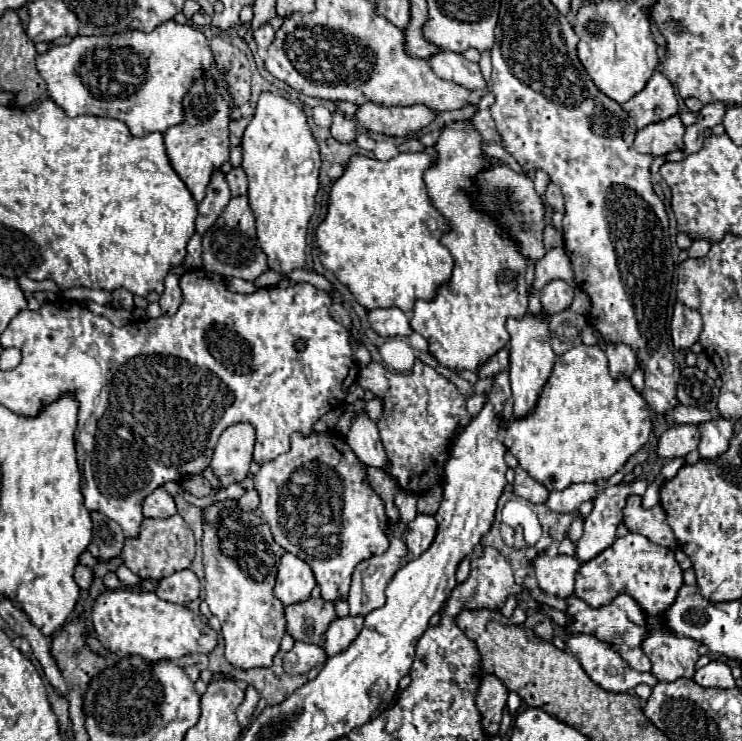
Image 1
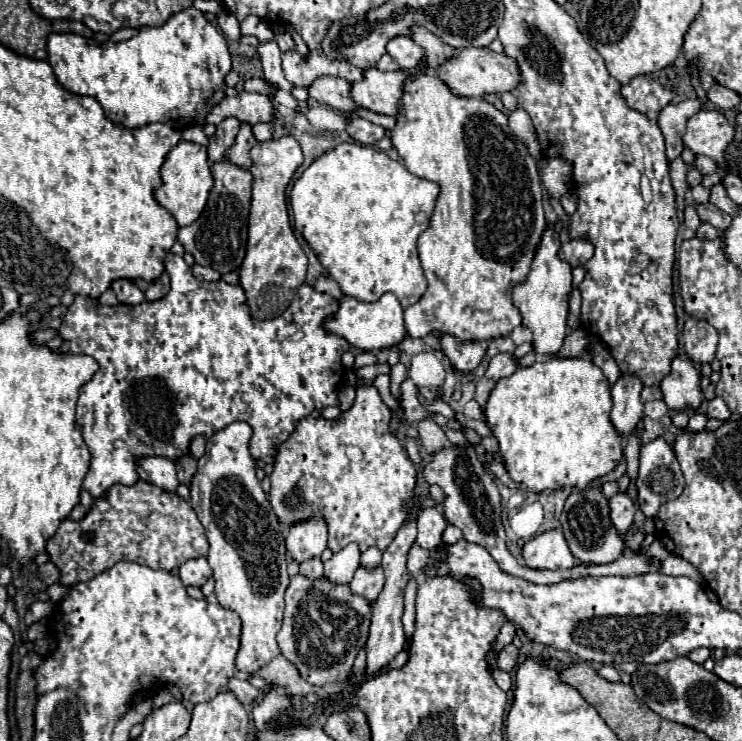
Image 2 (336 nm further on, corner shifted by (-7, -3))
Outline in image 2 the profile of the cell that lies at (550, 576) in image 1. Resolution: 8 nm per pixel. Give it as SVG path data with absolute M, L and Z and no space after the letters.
M552 529L552 531L544 531L540 535L536 535L534 539L530 539L524 549L522 549L522 555L524 555L524 561L528 567L532 569L568 569L568 567L574 567L576 565L576 559L574 555L568 551L568 543L562 535L560 529Z

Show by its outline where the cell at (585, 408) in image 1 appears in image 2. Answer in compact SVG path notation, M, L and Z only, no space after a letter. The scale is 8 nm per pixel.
M550 357L548 361L534 363L532 367L518 367L510 377L496 383L486 403L484 415L492 429L492 435L500 443L500 455L510 477L516 483L526 485L532 491L578 487L586 489L598 477L604 477L616 469L624 457L622 433L618 433L610 421L612 397L610 383L592 363L590 357Z

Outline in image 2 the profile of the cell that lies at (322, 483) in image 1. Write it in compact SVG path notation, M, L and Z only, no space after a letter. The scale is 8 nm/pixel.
M358 387L352 409L344 411L338 419L328 421L324 417L304 417L288 441L280 447L274 473L270 475L272 491L270 505L282 525L292 527L300 519L314 519L320 515L328 523L328 549L338 553L348 543L356 543L360 551L368 547L378 547L380 551L388 549L388 543L396 537L396 531L406 521L404 503L414 495L416 469L408 455L404 453L400 441L390 433L390 409L380 399L376 387Z

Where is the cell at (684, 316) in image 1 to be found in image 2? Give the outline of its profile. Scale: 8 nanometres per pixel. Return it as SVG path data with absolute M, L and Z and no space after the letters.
M688 319L682 331L684 339L684 349L686 355L694 363L710 363L716 355L716 345L718 345L718 331L700 319Z

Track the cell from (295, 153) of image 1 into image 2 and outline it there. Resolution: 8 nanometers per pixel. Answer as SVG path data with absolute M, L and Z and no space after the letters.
M284 135L280 139L256 143L250 151L250 157L250 173L254 183L248 217L248 247L238 275L252 315L256 319L272 319L286 311L292 297L296 295L296 287L300 287L306 279L308 257L294 237L286 205L286 187L296 169L302 165L304 155L298 141L292 135Z

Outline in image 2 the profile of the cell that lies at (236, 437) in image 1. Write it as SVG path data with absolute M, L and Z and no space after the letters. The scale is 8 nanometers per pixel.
M232 423L218 433L214 433L206 441L206 453L198 461L198 473L192 479L190 487L190 505L196 511L200 523L206 529L206 537L210 543L208 563L214 571L216 579L216 599L224 609L232 609L242 619L242 635L240 649L236 655L236 669L242 673L256 673L264 665L268 665L280 651L276 645L276 635L282 627L284 615L284 591L288 589L288 573L286 573L286 549L284 535L280 523L268 503L266 493L256 479L256 463L250 455L248 443L252 437L252 427L248 423Z

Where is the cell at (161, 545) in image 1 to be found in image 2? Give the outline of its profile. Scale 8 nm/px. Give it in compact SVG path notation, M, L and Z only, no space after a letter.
M138 481L134 487L114 485L108 491L106 499L96 499L92 511L82 521L66 519L62 521L56 535L46 543L46 551L52 557L52 561L60 569L60 583L72 585L80 581L88 581L94 575L106 571L112 567L112 563L118 561L136 561L140 565L152 567L152 569L164 569L170 571L174 567L180 567L188 559L198 559L208 555L208 539L204 533L202 523L198 521L194 509L188 501L180 499L178 495L166 493L154 485L148 485L144 481Z

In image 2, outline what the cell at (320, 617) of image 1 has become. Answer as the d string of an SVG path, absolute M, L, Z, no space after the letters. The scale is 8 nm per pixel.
M310 559L300 563L300 575L304 575L306 579L322 579L324 577L324 567L320 559Z

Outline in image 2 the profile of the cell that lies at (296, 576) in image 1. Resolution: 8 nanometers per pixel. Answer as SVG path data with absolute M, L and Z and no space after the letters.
M310 519L292 525L286 537L286 549L296 563L320 557L326 549L326 523L322 519Z

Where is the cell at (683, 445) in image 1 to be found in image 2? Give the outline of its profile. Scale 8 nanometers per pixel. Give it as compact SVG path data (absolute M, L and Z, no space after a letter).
M662 437L640 447L640 471L638 471L638 479L636 479L636 489L638 489L640 509L644 511L646 517L654 517L658 513L660 505L664 505L666 501L678 499L682 495L684 477L682 477L680 465L676 461L672 447Z

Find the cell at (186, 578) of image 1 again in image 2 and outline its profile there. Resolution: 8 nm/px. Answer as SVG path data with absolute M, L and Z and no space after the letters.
M204 557L190 559L180 567L180 579L186 587L202 587L210 575L210 565Z

